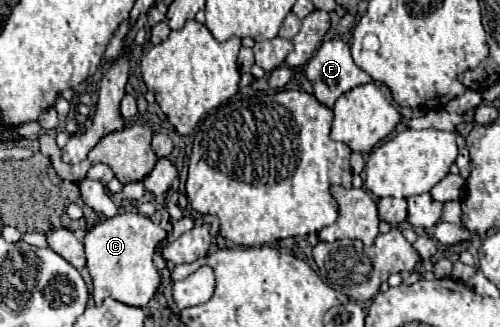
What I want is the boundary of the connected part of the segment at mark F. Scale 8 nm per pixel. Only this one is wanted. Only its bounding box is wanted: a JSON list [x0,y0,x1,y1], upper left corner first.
[306,37,372,107]

